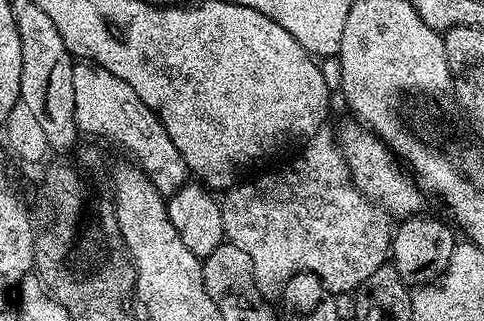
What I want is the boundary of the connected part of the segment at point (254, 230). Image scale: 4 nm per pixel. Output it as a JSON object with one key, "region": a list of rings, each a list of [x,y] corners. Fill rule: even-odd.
{"region":[[[328,127],[318,129],[301,147],[301,154],[282,169],[261,173],[250,181],[242,180],[224,190],[220,198],[225,236],[232,244],[247,251],[257,289],[266,299],[280,298],[287,279],[296,273],[314,273],[335,295],[360,290],[365,280],[379,266],[386,264],[391,249],[390,218],[380,205],[354,187],[334,130],[332,133]]]}

